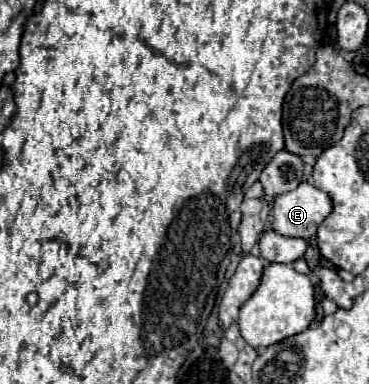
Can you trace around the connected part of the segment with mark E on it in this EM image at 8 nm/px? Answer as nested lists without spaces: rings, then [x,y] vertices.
[[[301,182],[295,190],[285,192],[273,202],[273,230],[281,236],[309,238],[317,232],[317,226],[331,214],[331,198]]]

